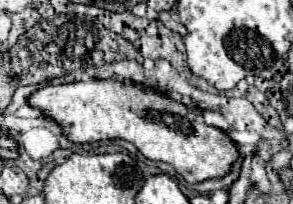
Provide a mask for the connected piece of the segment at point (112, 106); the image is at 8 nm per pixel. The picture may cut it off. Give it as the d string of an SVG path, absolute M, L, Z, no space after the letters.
M82 80L72 84L48 84L30 96L30 106L44 110L56 120L72 142L128 140L146 158L170 164L188 184L222 178L238 158L234 142L214 126L206 126L202 114L162 92L142 92L114 80Z

